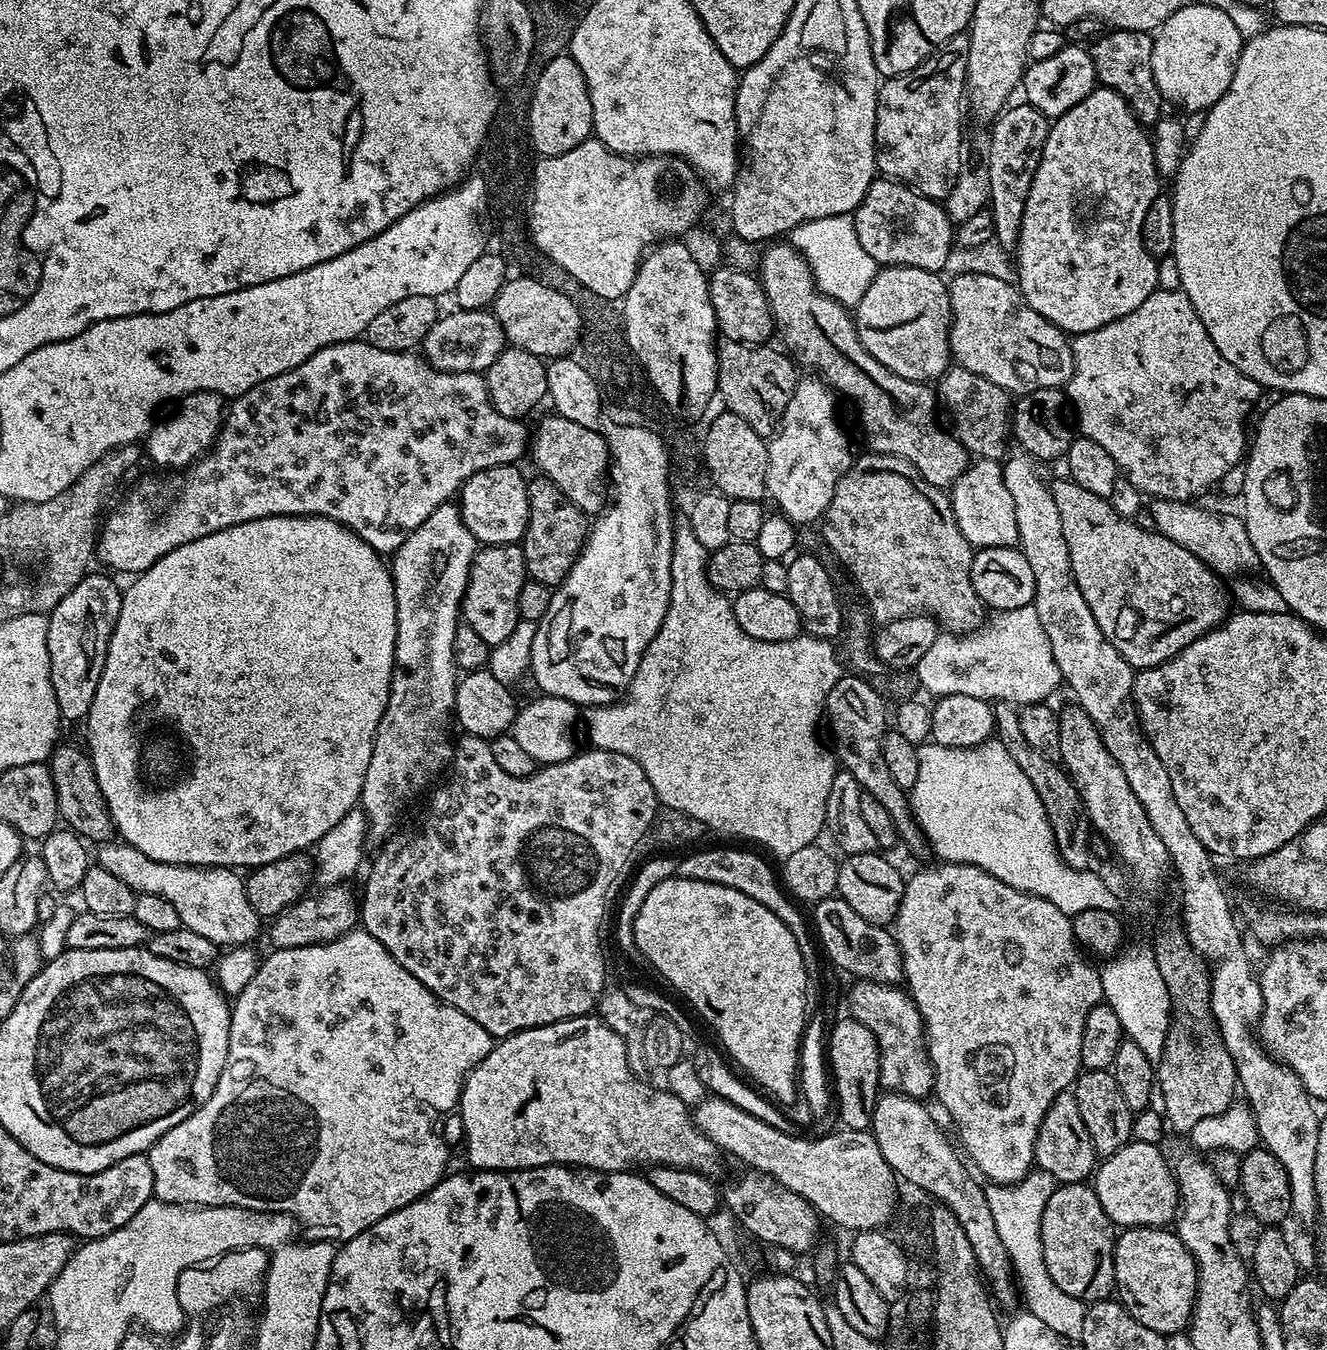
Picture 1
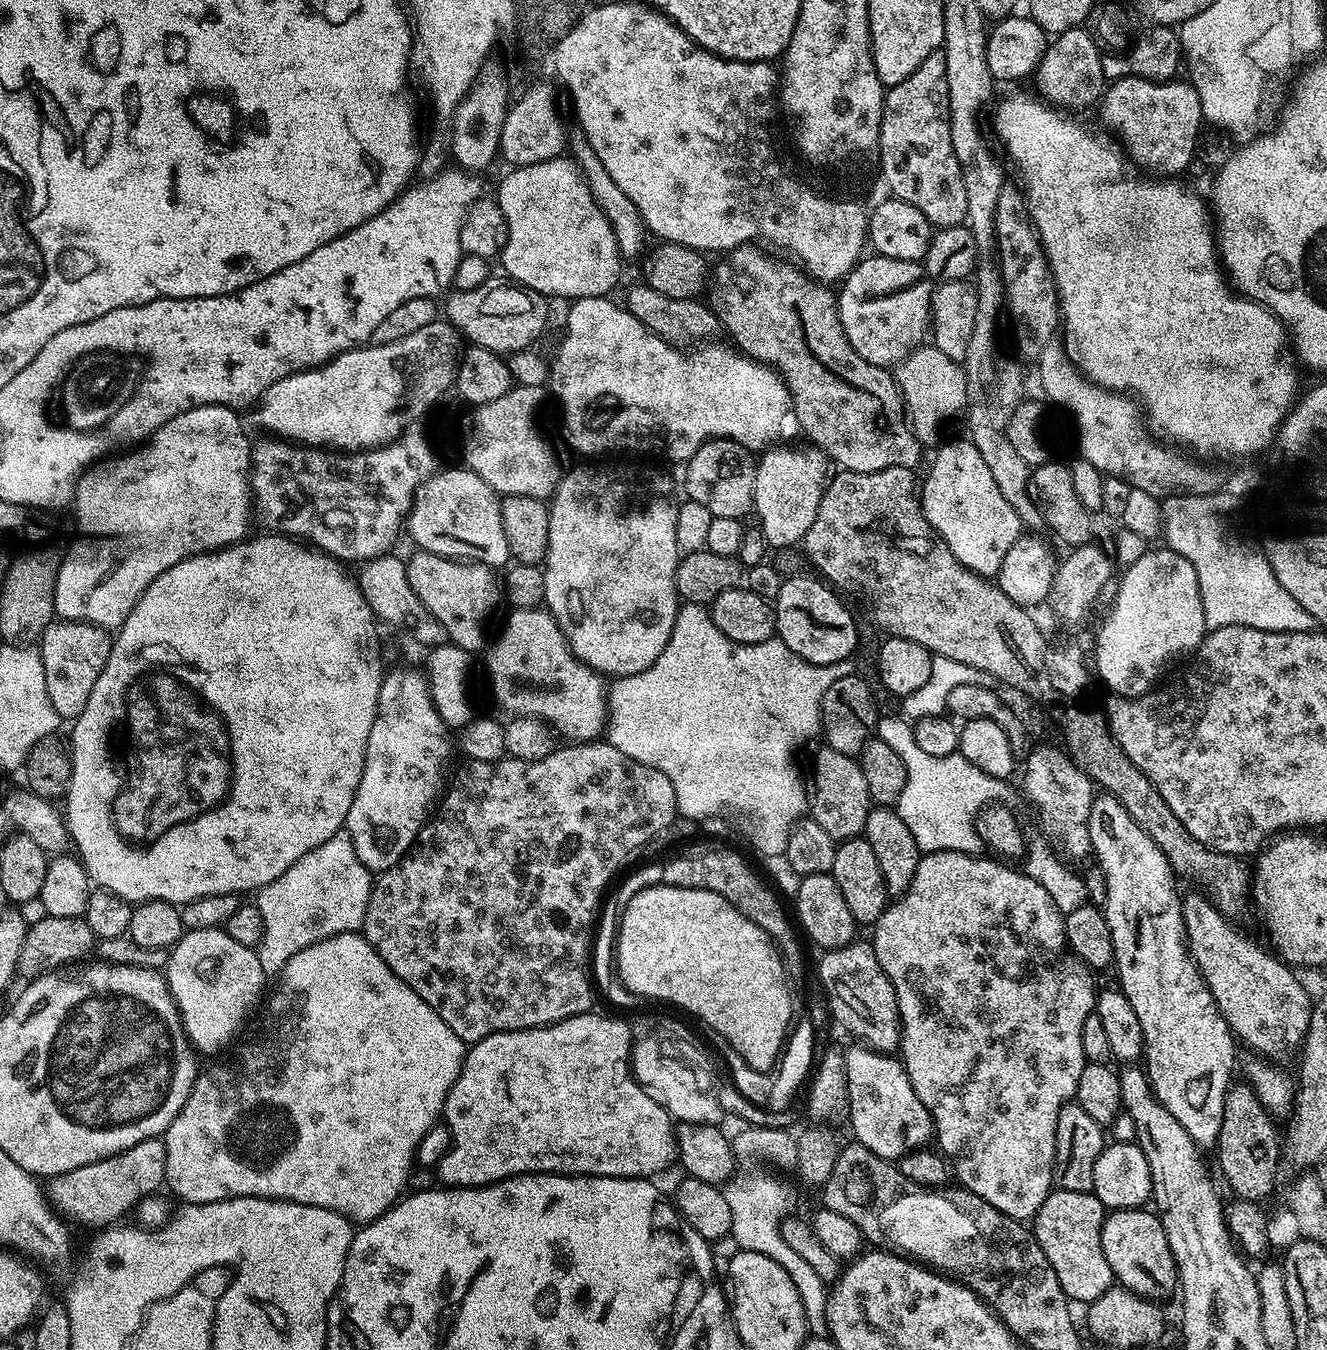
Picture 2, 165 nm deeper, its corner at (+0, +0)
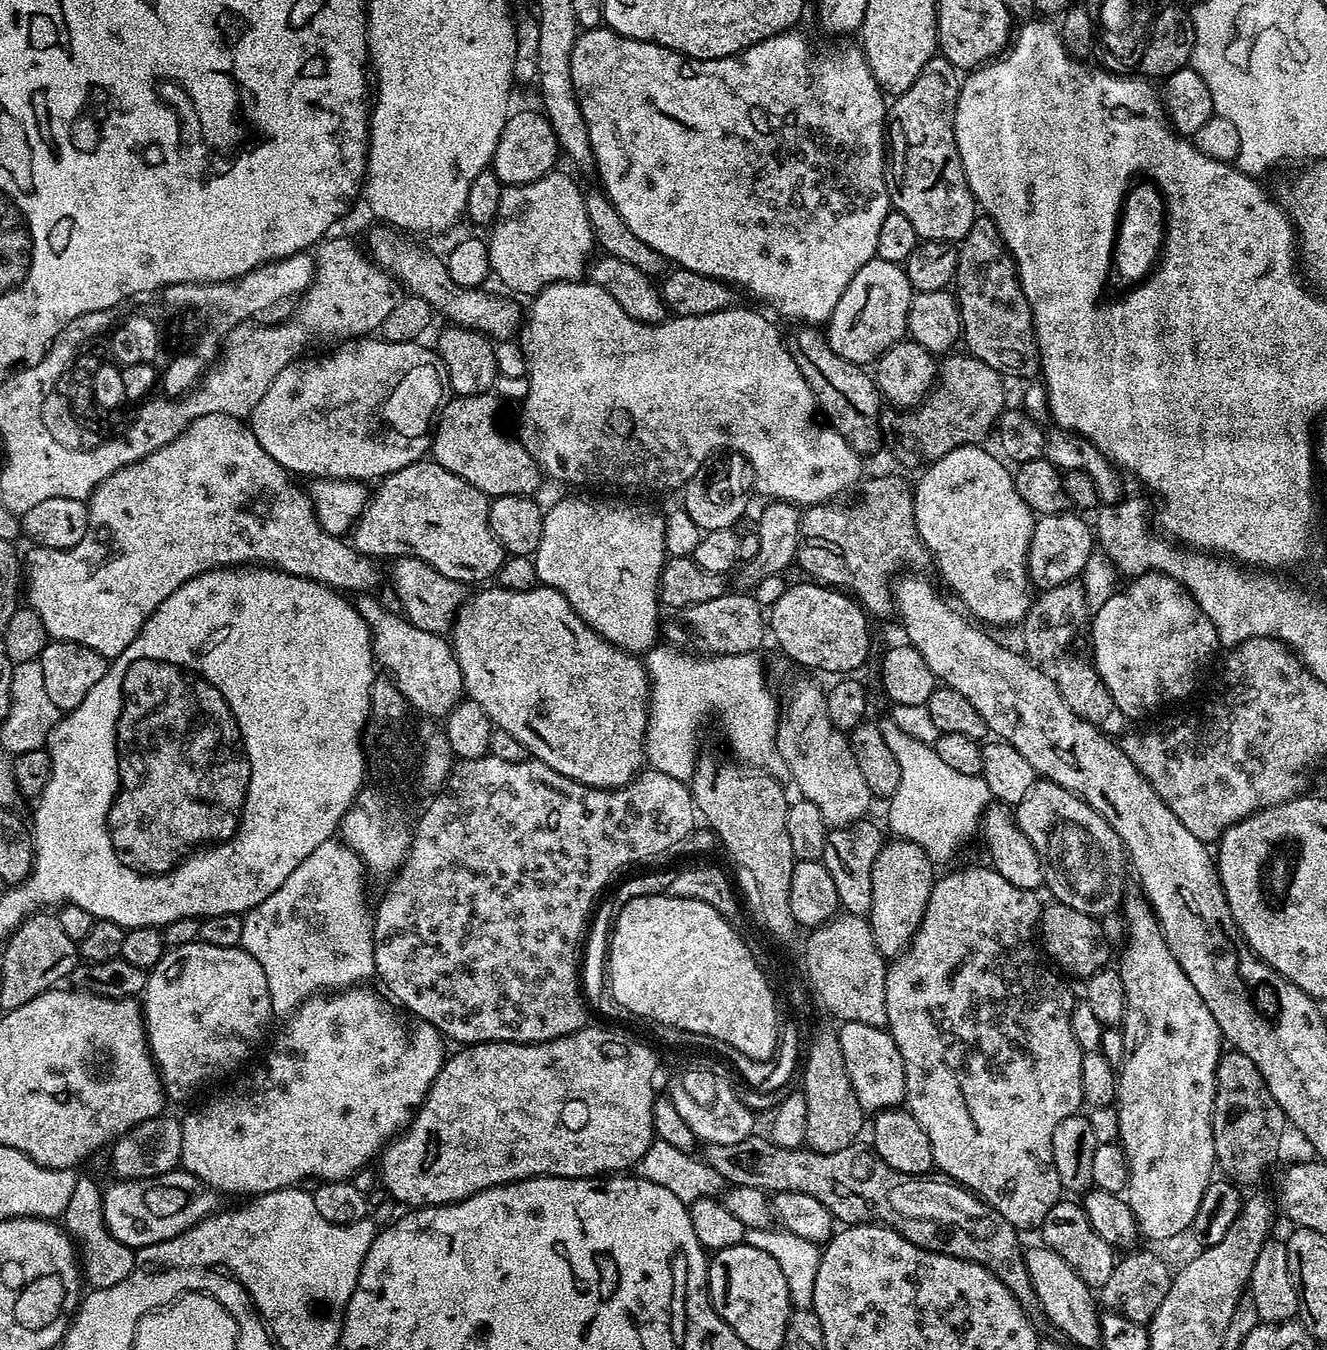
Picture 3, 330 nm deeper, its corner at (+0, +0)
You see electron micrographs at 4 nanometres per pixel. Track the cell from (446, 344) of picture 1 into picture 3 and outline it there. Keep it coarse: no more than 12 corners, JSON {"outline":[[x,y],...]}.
{"outline":[[348,338],[250,410],[289,473],[376,482],[446,400],[424,342]]}

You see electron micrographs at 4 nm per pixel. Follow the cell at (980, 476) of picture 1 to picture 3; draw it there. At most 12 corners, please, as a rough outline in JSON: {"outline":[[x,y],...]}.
{"outline":[[975,444],[919,473],[916,529],[985,625],[1034,601],[1037,517]]}

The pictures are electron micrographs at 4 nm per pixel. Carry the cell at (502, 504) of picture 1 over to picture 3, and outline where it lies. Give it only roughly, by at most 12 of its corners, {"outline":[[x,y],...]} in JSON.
{"outline":[[431,458],[379,481],[350,540],[461,582],[506,559],[489,497]]}

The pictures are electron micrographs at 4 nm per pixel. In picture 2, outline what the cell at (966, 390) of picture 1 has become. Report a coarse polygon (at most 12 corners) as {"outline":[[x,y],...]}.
{"outline":[[921,346],[894,375],[914,438],[939,445],[940,424],[968,407],[957,361]]}

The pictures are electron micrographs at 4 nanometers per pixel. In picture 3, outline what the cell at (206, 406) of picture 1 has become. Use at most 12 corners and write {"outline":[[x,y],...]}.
{"outline":[[225,412],[36,548],[51,639],[114,658],[211,568],[368,594],[381,561]]}

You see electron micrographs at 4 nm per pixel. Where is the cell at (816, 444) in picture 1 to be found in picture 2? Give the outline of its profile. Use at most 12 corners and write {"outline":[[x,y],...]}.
{"outline":[[819,448],[759,457],[754,516],[769,549],[799,545],[824,497]]}

